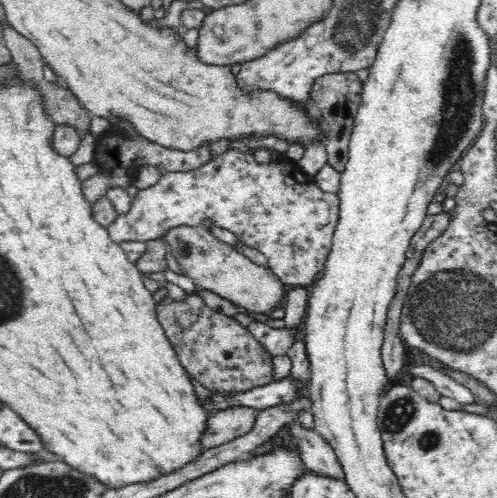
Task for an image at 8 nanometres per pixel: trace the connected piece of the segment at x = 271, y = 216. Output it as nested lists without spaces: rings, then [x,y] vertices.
[[[228,150],[220,156],[212,159],[210,162],[203,164],[200,168],[188,171],[188,172],[170,172],[164,173],[159,181],[149,188],[142,189],[134,200],[129,202],[131,209],[123,214],[124,216],[117,216],[116,220],[108,226],[107,231],[110,235],[110,239],[120,244],[124,241],[140,241],[146,242],[149,240],[156,240],[162,238],[164,231],[170,228],[188,226],[192,228],[203,227],[205,221],[212,222],[212,228],[224,228],[236,235],[236,238],[240,240],[241,244],[250,247],[262,253],[266,260],[269,262],[270,270],[278,277],[284,285],[301,285],[311,286],[321,276],[323,269],[332,246],[333,234],[338,226],[339,220],[339,206],[340,199],[338,195],[332,193],[323,192],[315,183],[314,178],[307,175],[301,168],[298,162],[291,159],[282,158],[282,160],[271,160],[267,163],[259,163],[255,160],[254,154],[249,152],[238,152],[238,150]]]

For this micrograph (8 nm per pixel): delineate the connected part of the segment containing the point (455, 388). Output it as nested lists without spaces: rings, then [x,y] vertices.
[[[417,363],[407,364],[405,372],[412,378],[421,378],[430,381],[441,396],[447,396],[457,400],[462,406],[472,404],[473,392],[460,381],[445,373],[444,370],[434,369],[429,365]]]

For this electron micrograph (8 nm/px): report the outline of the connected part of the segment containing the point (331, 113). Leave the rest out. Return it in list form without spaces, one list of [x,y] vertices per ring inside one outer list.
[[[337,72],[325,74],[316,79],[310,97],[319,107],[322,113],[321,122],[324,124],[326,153],[328,164],[339,173],[344,172],[349,160],[349,142],[354,128],[357,109],[361,106],[361,93],[363,82],[356,72]]]

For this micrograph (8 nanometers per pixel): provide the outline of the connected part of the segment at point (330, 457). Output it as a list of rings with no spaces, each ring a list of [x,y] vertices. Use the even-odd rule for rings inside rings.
[[[298,421],[288,426],[294,438],[293,444],[299,450],[301,461],[308,471],[322,477],[345,480],[345,472],[334,449],[315,429],[303,428]]]

